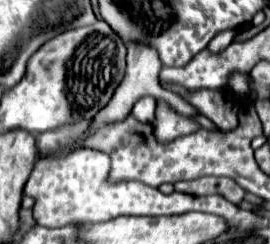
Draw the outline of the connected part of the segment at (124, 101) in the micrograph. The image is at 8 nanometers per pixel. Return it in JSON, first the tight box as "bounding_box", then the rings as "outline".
{"bounding_box":[93,42,198,126],"outline":[[[127,42],[127,76],[123,78],[123,82],[119,84],[119,88],[115,90],[111,102],[95,116],[95,124],[93,126],[103,126],[107,124],[109,120],[123,120],[123,116],[127,116],[135,104],[135,100],[139,100],[141,96],[153,96],[155,100],[167,100],[176,111],[182,113],[185,116],[197,116],[198,112],[196,108],[193,108],[187,101],[183,100],[178,94],[173,92],[167,92],[159,86],[159,70],[161,70],[161,60],[159,60],[159,54],[155,48],[149,48],[147,44],[141,44],[141,42]]]}

